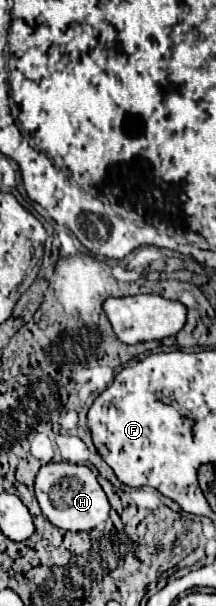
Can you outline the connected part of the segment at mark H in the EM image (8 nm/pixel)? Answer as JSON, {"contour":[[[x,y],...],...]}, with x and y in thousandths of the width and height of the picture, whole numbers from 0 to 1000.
{"contour":[[[218,764],[181,774],[162,790],[162,817],[199,850],[282,873],[412,876],[505,856],[505,827],[431,777],[347,764]]]}

